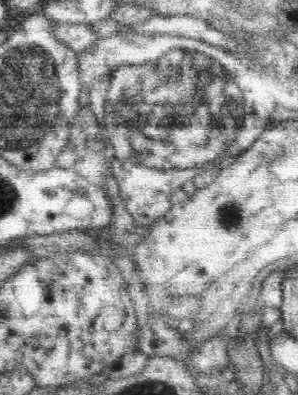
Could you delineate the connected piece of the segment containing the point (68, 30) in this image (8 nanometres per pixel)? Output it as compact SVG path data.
M52 18L48 21L52 37L75 52L82 52L100 40L92 26L86 23L66 23Z

